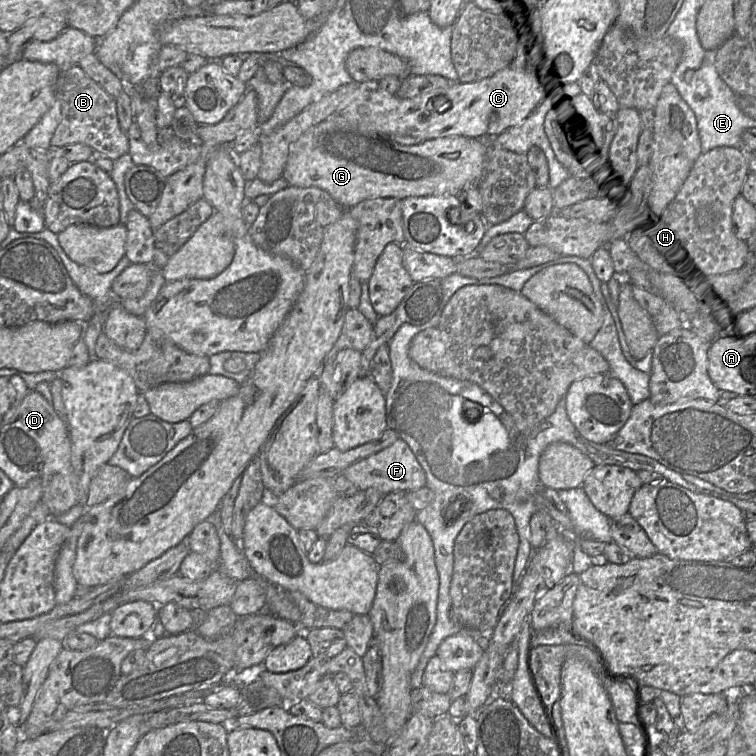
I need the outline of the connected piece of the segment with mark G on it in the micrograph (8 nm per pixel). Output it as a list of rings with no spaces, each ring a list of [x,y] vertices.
[[[332,115],[311,127],[291,145],[282,173],[288,186],[318,187],[326,191],[344,209],[375,198],[457,195],[466,184],[479,184],[486,162],[487,145],[475,137],[452,135],[426,140],[417,145],[401,145],[391,136],[378,132],[364,123],[348,121]]]

